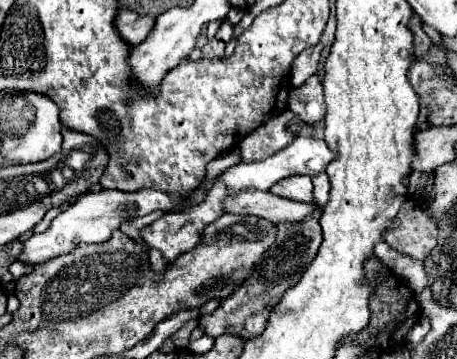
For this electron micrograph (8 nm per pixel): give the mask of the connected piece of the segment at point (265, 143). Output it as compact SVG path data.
M284 111L272 119L268 119L264 125L254 129L250 135L246 135L240 143L242 161L262 161L280 149L284 149L296 135L288 131L288 123L296 119L294 113Z

